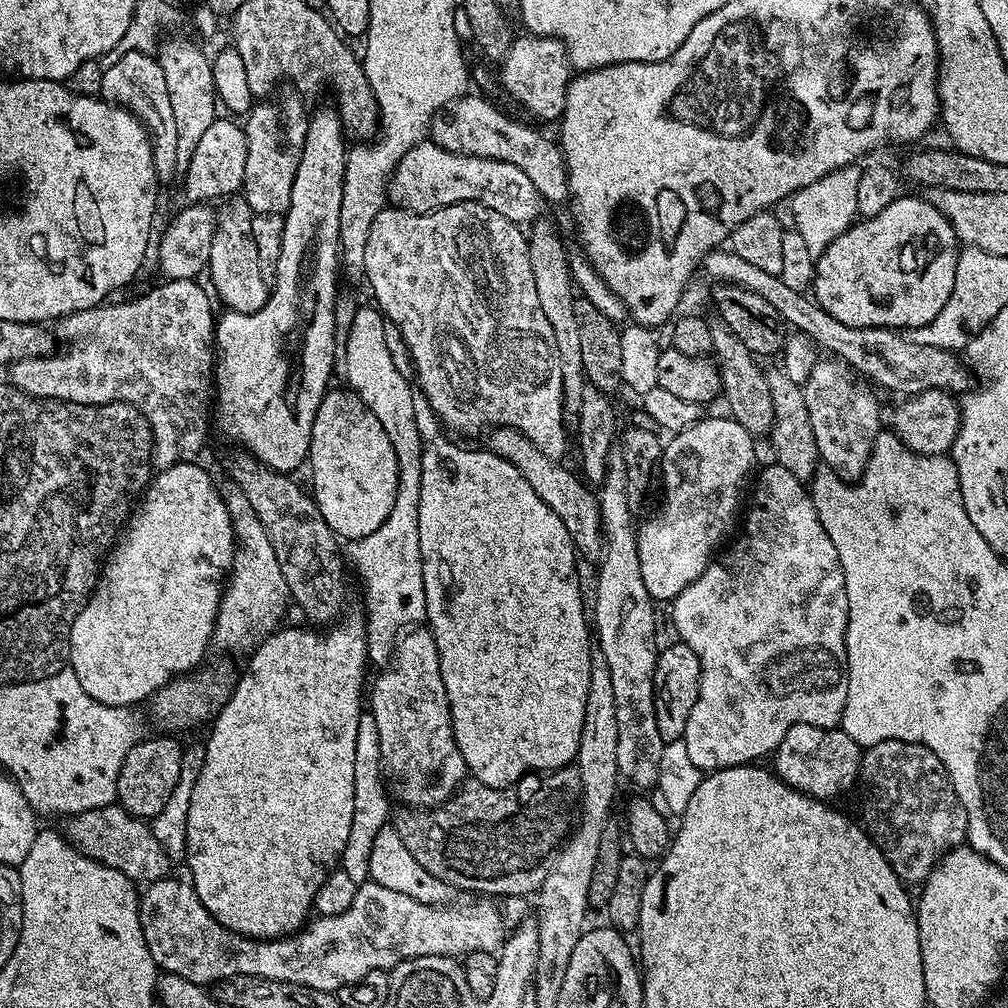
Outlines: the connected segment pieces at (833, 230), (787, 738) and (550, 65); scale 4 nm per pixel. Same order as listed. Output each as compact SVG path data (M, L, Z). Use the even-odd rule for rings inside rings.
M847 164L844 168L838 168L835 172L818 178L818 182L810 182L802 190L798 190L790 198L792 204L792 220L794 230L802 234L806 241L806 247L814 257L820 256L830 246L838 234L842 234L847 228L851 228L858 216L858 178L861 169L856 164Z
M795 724L786 730L782 742L774 753L774 771L781 780L785 780L794 790L798 790L807 796L813 796L815 800L831 801L831 796L840 796L848 787L857 783L860 775L860 758L862 749L854 742L854 738L846 735L840 727L819 728L809 724Z
M531 34L517 35L512 41L510 50L504 60L499 61L500 76L498 72L498 84L501 84L510 95L516 96L516 100L528 112L533 112L540 120L559 121L566 104L566 90L570 79L570 65L568 63L568 51L557 37L534 36Z

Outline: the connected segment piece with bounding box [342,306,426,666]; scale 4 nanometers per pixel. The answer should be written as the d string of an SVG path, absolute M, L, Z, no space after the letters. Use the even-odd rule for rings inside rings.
M357 307L354 322L350 326L350 334L346 338L346 366L342 370L347 387L366 402L366 406L382 422L382 430L386 430L390 442L394 445L394 454L398 458L398 494L394 508L390 510L390 518L374 530L374 534L353 539L346 548L346 556L356 567L356 576L364 587L364 609L368 626L368 659L373 665L387 665L392 659L392 650L398 637L405 630L419 625L426 617L426 590L422 582L422 554L418 546L418 498L422 495L422 450L424 443L418 434L418 422L414 418L414 388L408 385L408 380L396 369L396 360L388 349L388 332L384 329L385 317L379 307Z

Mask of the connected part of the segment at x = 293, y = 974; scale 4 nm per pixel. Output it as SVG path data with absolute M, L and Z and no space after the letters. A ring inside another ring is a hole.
M165 878L156 880L153 884L147 885L143 889L140 896L140 921L142 922L142 934L146 938L145 949L152 956L153 965L157 969L164 972L173 972L182 978L186 978L190 982L201 986L215 986L222 980L229 980L235 976L257 976L258 978L274 978L282 982L294 982L295 984L305 984L314 990L326 990L327 992L339 993L341 988L347 984L353 984L362 979L366 974L370 974L370 970L391 970L404 960L413 960L414 958L422 958L423 956L450 956L453 958L463 958L472 952L491 952L495 953L497 949L503 945L506 939L506 921L499 911L491 912L488 908L483 908L480 904L464 904L461 908L452 908L451 903L447 904L423 904L422 902L414 902L414 898L406 898L406 894L398 894L398 890L386 890L386 886L378 886L374 883L361 884L354 894L354 902L350 902L350 906L346 906L346 910L342 910L342 914L337 916L321 916L317 915L311 922L305 923L299 932L292 933L291 936L282 936L279 940L253 940L250 936L240 936L236 932L231 932L226 926L222 926L222 922L218 922L210 914L210 910L206 910L206 906L202 906L202 902L198 898L198 894L192 889L191 883L187 879L172 880L173 878Z

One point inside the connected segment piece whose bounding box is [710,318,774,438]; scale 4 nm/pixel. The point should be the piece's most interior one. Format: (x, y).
(745, 389)

